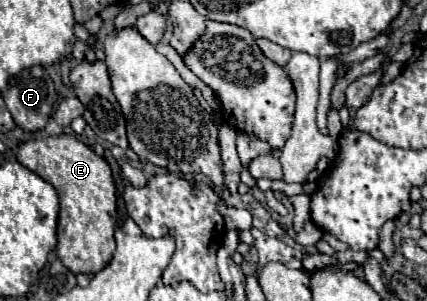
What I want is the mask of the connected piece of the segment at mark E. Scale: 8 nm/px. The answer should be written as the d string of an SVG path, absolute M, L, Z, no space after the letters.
M62 134L56 138L28 140L20 144L18 162L28 170L50 182L60 198L58 216L58 246L56 256L64 262L72 274L96 274L110 260L116 250L116 186L112 170L104 158L94 154L78 138Z

